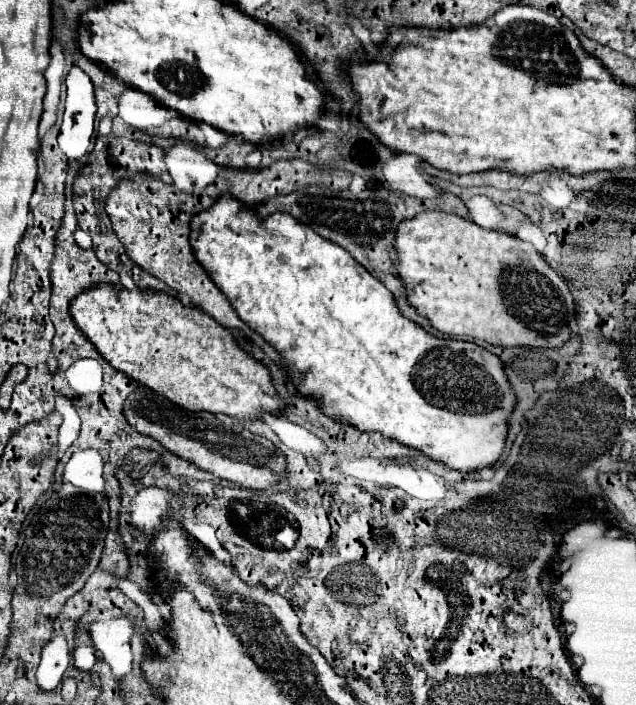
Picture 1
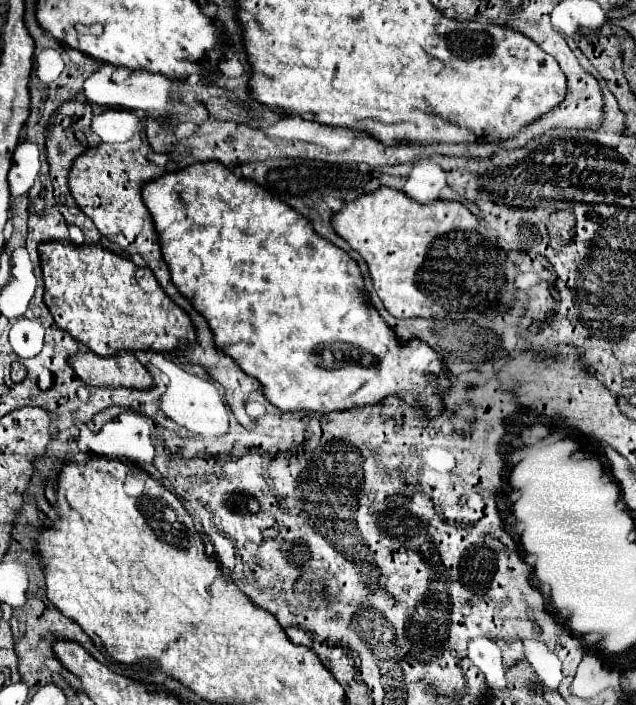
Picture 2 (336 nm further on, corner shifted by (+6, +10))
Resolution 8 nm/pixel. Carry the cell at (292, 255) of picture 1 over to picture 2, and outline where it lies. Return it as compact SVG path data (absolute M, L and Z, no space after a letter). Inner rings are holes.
M202 162L202 164L192 164L186 166L184 170L178 172L168 172L152 182L146 182L142 188L142 202L148 208L156 234L158 234L158 244L162 250L162 258L168 264L170 276L174 286L184 298L190 298L190 304L196 306L196 312L200 312L214 336L214 344L218 350L222 350L226 356L230 356L248 376L256 378L262 384L262 392L270 404L274 404L280 410L294 412L294 410L304 410L304 412L336 412L336 410L346 410L352 406L366 406L366 404L378 404L390 394L400 396L406 400L410 406L416 402L416 406L424 406L428 414L438 414L440 412L440 402L436 402L436 386L450 386L448 380L442 378L442 358L438 358L438 352L434 352L426 342L422 340L410 340L406 346L402 346L394 332L388 328L388 324L380 318L378 310L370 306L370 302L364 298L360 290L356 290L356 278L362 278L358 264L340 248L332 246L328 240L320 238L314 230L312 224L292 210L286 202L280 202L278 198L270 196L264 188L256 186L256 182L238 178L230 168L224 168L220 162Z

